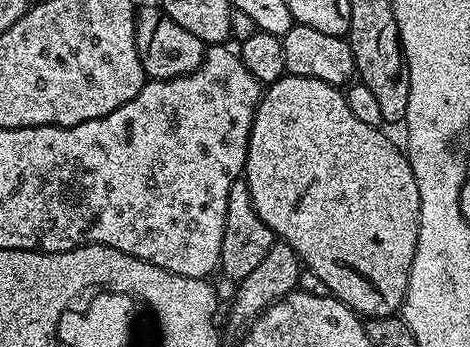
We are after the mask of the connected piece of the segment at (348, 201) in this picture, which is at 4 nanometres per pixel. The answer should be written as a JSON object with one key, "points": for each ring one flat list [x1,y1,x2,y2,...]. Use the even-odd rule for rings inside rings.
{"points":[[285,74,275,83,269,84,263,90,262,98,258,100,254,124,248,137,248,153,244,172,246,188,252,197,252,205,260,221,264,221,264,225,268,225,268,229,272,229,281,242,292,245,292,249,302,260,305,270,316,273,316,277,322,278,324,285,328,285,330,294,334,298,341,301,346,307,357,311,359,316,371,319,398,315,401,312,402,304,406,301,410,266,412,257,416,253,416,237,420,225,420,189,412,173,412,165,404,154,403,148,399,144,397,147,384,132,385,130,372,125,364,125,364,121,356,121,352,109,348,109,345,94,339,88,324,81]]}

